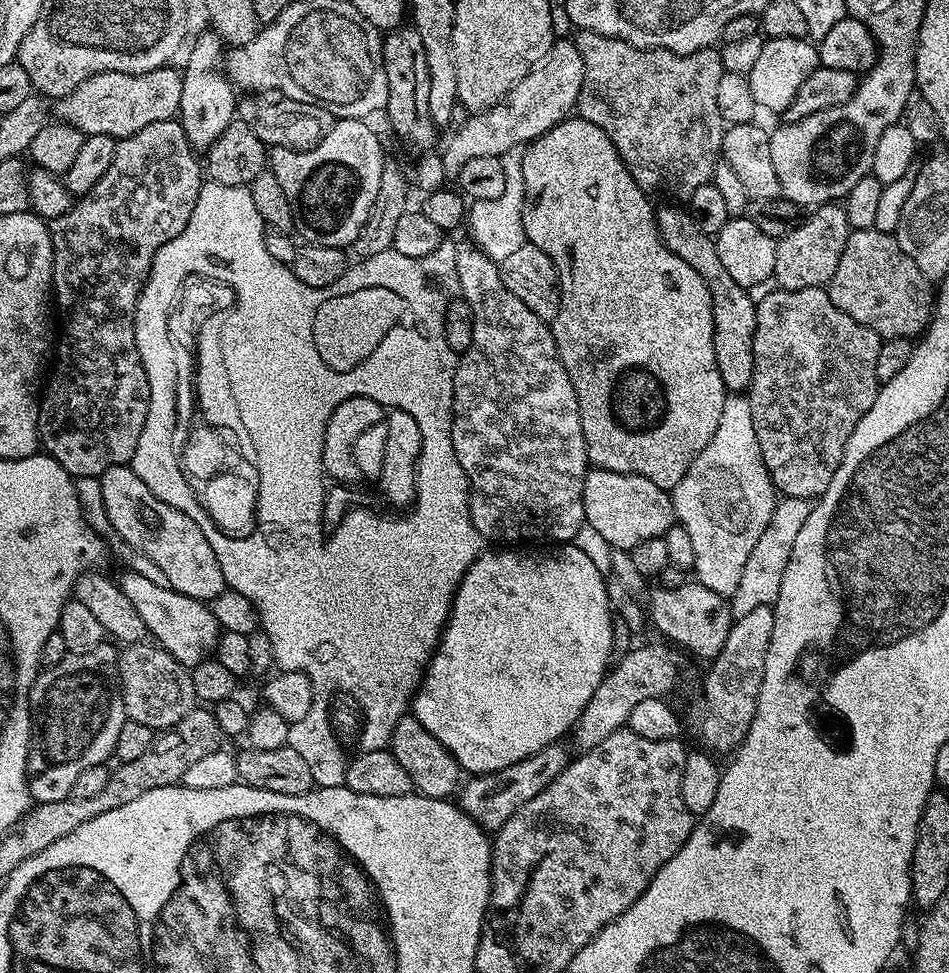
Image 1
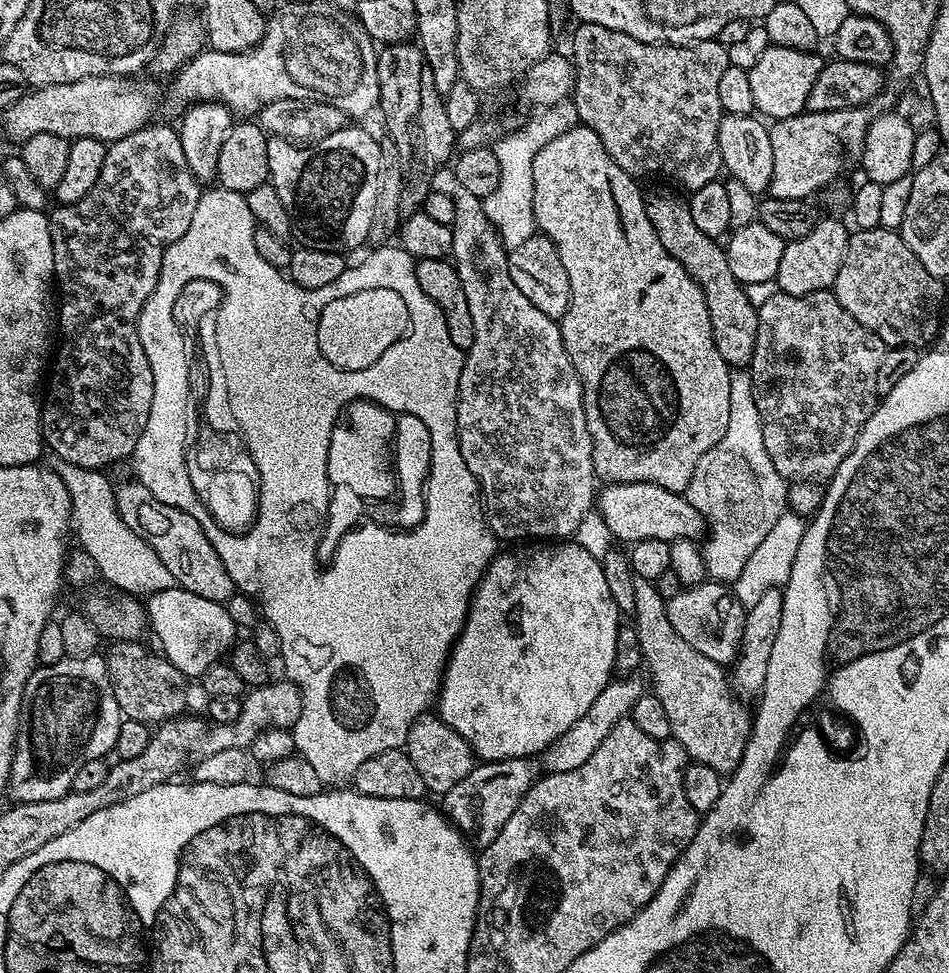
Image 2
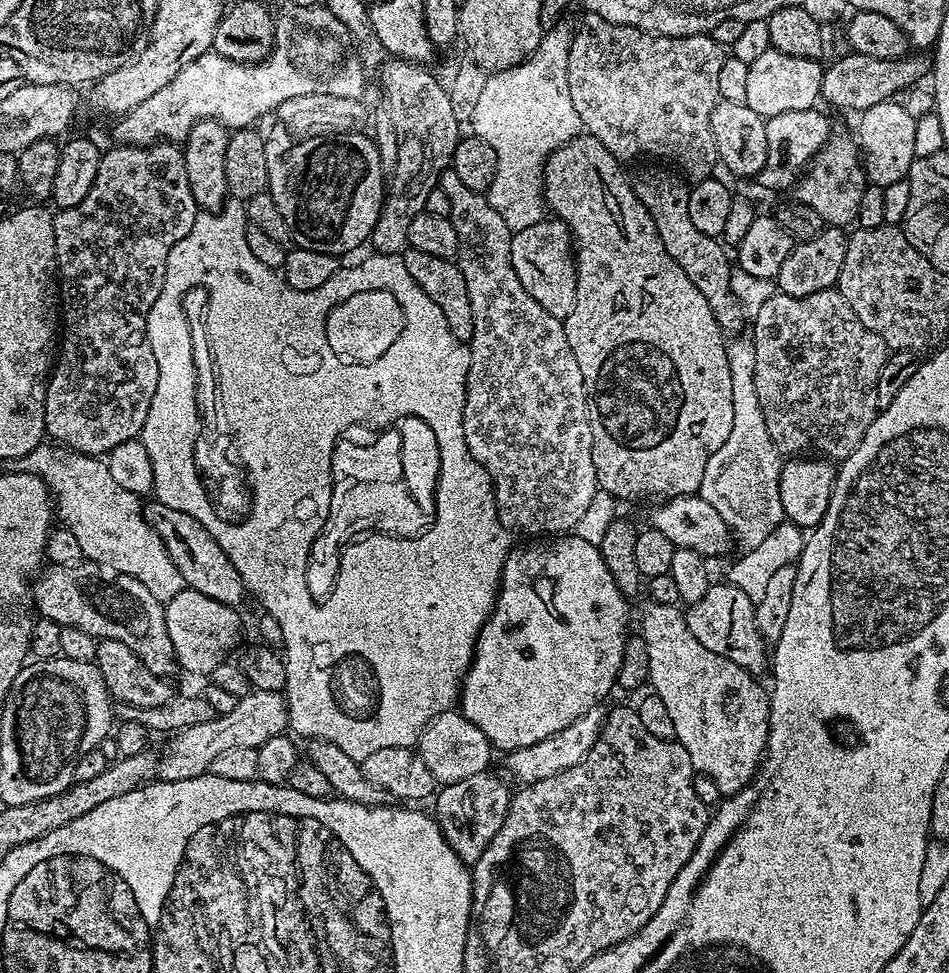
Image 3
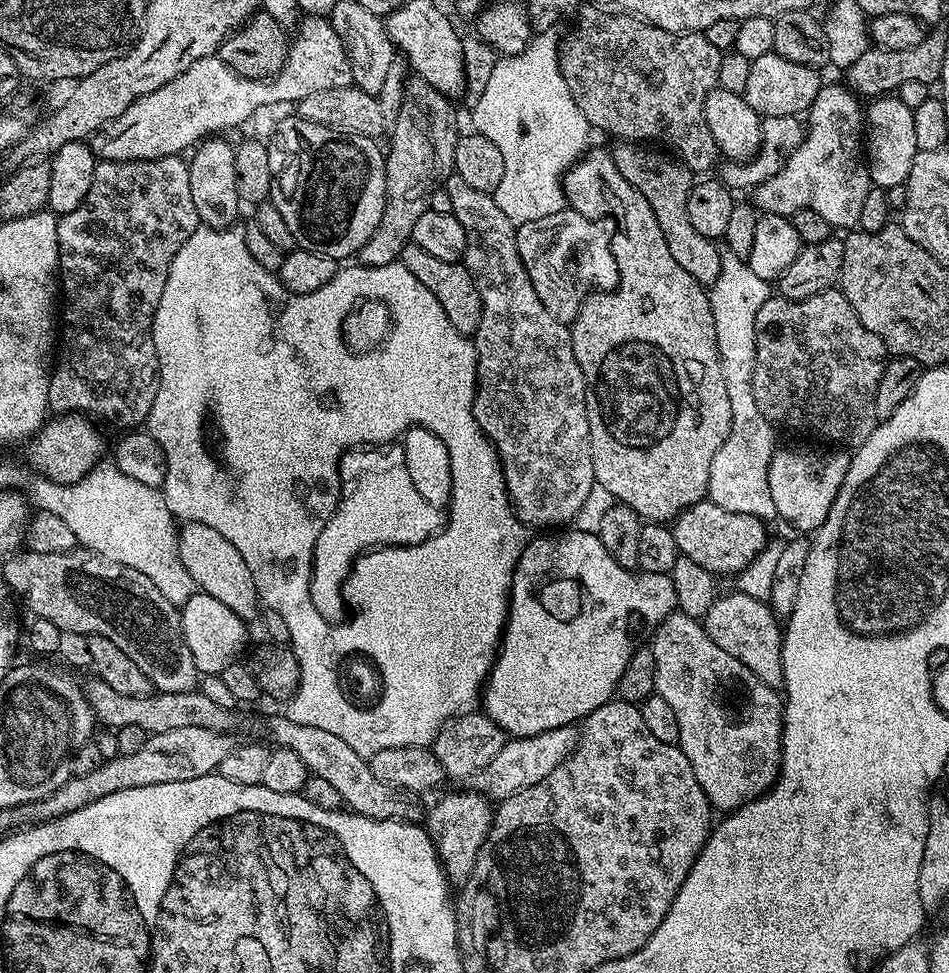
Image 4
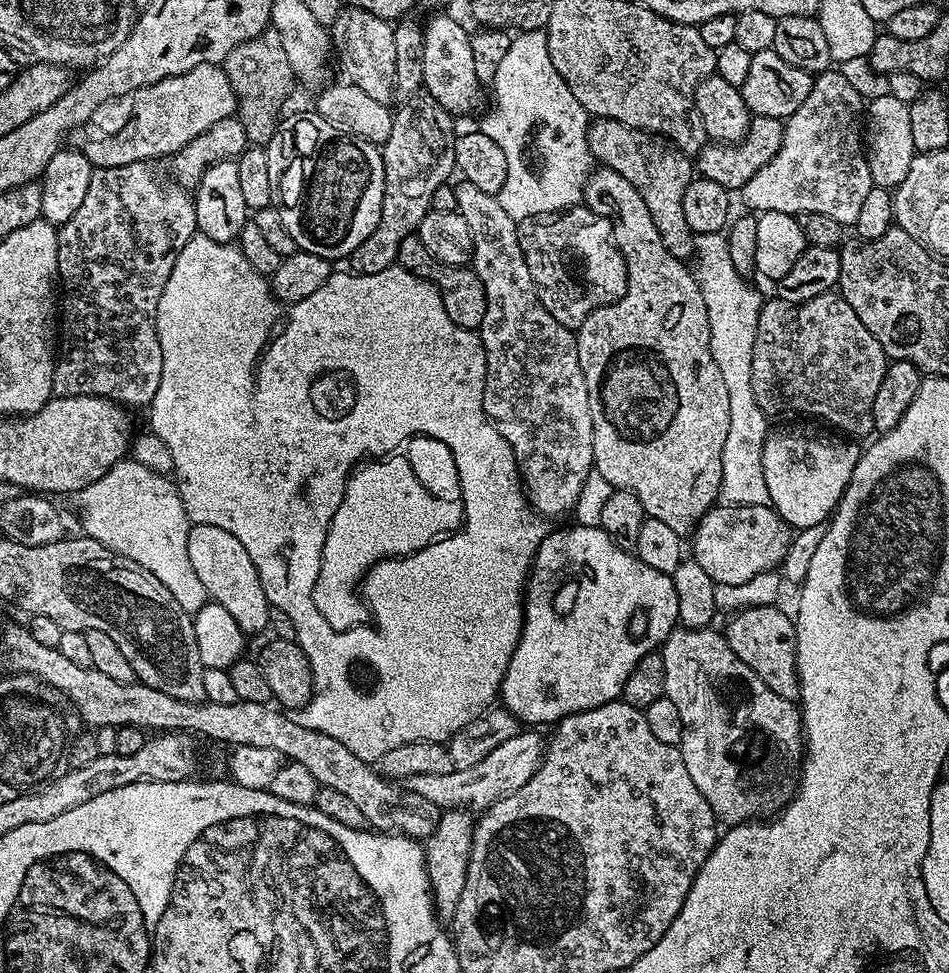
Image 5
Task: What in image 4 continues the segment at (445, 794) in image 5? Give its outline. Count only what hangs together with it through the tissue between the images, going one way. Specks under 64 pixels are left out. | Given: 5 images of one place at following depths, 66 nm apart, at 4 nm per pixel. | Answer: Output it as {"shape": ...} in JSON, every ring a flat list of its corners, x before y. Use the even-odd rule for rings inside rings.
{"shape":[[571,724,546,730,533,736,517,736,505,739,502,750,494,754,492,761,470,778,470,784,477,792,483,792,489,800,499,802,526,790,530,786,538,786,546,774,553,770,572,753,580,741,580,732]]}

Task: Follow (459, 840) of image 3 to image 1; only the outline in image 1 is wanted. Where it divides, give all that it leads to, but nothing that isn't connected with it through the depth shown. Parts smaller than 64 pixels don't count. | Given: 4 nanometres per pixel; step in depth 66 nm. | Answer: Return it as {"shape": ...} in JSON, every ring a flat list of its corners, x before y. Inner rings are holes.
{"shape":[[564,742,551,744,530,758,522,758,522,762,514,762,514,766,506,766,506,770,494,770,490,774,465,779,458,792,461,810,474,818,474,822,478,822,482,829,500,829,523,804,534,798,534,794,546,790,546,786,550,786,550,782,558,778,558,774,568,765,570,759,566,745]]}

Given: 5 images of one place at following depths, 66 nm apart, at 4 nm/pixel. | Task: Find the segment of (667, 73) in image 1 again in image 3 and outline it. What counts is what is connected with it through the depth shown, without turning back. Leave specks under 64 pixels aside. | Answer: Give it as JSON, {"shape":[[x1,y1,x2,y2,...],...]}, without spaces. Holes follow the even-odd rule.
{"shape":[[589,15,584,25,575,29,570,54,568,55,568,85,570,86,570,102,574,102,574,110,578,110,583,131,589,136,598,138,610,154,621,162,636,160,639,156,661,156,669,160,689,181,709,179,712,172,718,168,718,157,714,146,714,134,710,130,710,114,714,114,714,106,721,101,718,94,718,73,722,70,722,62,726,55,725,49,712,40,711,35,701,34,699,36,661,36,654,32,644,32,640,28,631,28,625,24,606,22,600,16]]}

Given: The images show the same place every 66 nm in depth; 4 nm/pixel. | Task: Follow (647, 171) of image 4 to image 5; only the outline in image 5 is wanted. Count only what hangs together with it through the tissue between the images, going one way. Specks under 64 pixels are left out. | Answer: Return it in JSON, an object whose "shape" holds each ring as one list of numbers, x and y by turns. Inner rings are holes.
{"shape":[[599,118,589,123,587,142,593,161,622,174,622,178,626,178,626,182,630,182,630,186,634,186,634,190,642,194,642,202,646,202,654,218,654,226,658,226,658,234,662,234,662,246,666,246,666,250,670,250,674,258,687,261,696,251,696,236,690,230,690,225,686,223,686,213,682,211,682,198,686,194,686,186,690,186,690,182,694,179,694,164,688,155,681,148,677,148,671,140,665,140,655,132,643,132,622,122]]}

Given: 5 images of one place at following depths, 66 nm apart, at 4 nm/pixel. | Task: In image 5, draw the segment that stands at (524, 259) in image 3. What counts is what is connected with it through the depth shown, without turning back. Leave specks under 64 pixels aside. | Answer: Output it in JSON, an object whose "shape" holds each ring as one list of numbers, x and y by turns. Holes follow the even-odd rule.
{"shape":[[573,206,551,218,535,216,529,220,521,220,518,227,522,254,526,258,526,266,530,266,530,278,534,278,538,298,562,326,579,329,580,324,586,322,586,318,594,310,618,302,622,294,626,294,628,267,624,255,614,243,614,225,608,217,600,216,586,206]]}

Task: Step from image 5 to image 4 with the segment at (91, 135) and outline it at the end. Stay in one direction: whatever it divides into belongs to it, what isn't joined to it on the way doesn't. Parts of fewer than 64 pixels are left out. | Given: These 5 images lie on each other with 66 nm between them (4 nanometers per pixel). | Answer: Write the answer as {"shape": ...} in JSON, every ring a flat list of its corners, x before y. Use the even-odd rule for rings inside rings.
{"shape":[[304,16,295,29,294,39,288,49,288,57,284,65,276,71,276,75,267,80,247,80,239,76,226,62,220,60,219,55,207,56,186,69,178,78,166,82,166,86,158,86,150,94,135,100,133,104,103,129,102,135,91,137,90,143,100,160,153,160,163,156,180,156,189,150,195,149,201,140,213,134,224,134,227,128,236,128,244,124,259,108,267,104,288,104,298,102,310,94,318,94,318,90,338,90,351,88,352,67,348,51,344,45,343,36,334,30,331,19,322,16]]}

